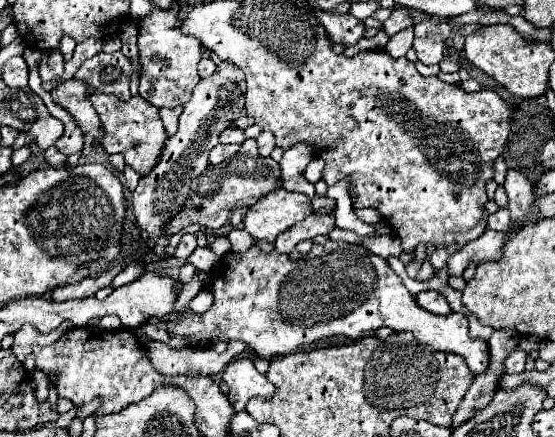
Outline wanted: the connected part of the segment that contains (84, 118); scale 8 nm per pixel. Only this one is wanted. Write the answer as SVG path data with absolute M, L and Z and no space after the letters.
M70 79L52 91L52 97L78 121L80 129L84 131L82 155L86 155L92 149L92 145L98 143L102 137L102 127L92 103L88 101L88 95L90 95L88 85L76 79Z

